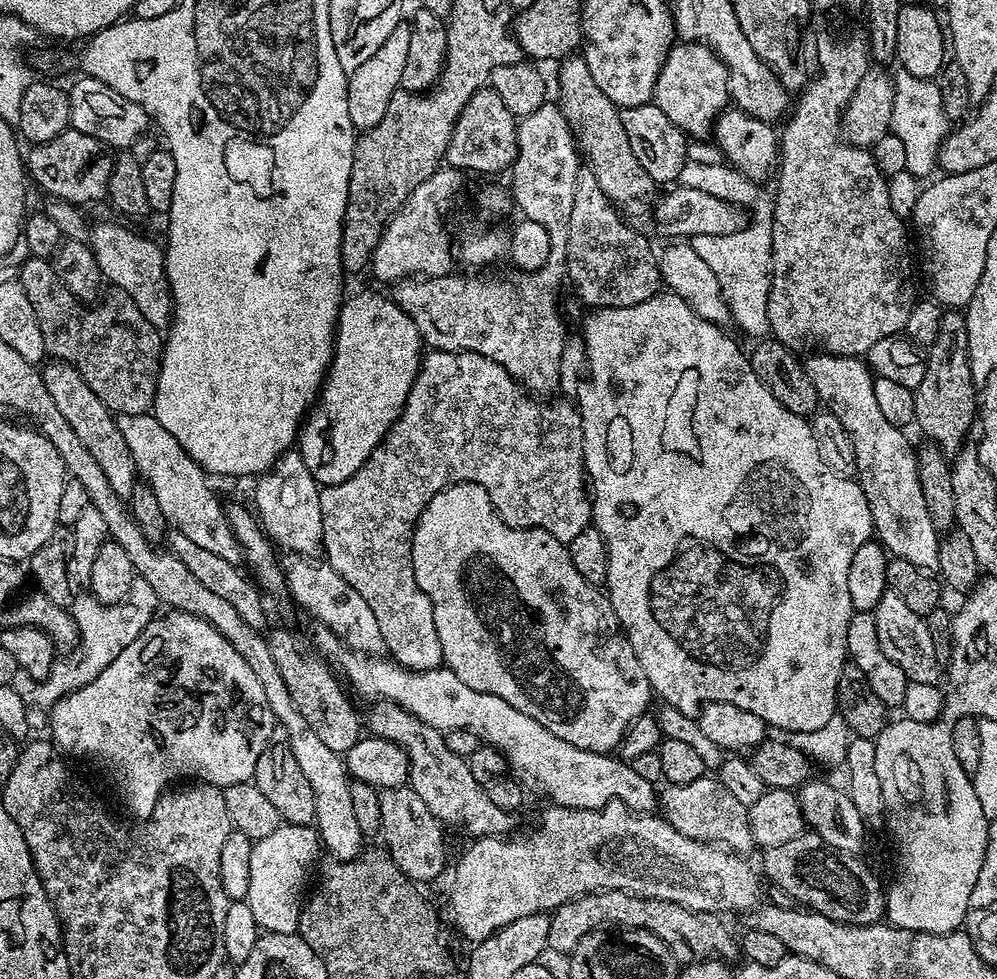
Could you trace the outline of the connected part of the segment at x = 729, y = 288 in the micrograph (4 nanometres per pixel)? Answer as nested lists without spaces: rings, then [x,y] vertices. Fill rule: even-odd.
[[[767,207],[758,209],[756,221],[751,224],[752,221],[737,232],[731,232],[725,236],[693,236],[690,243],[694,250],[698,250],[698,255],[706,261],[706,266],[710,266],[710,270],[714,270],[714,275],[718,277],[722,294],[726,298],[728,308],[732,311],[735,327],[740,327],[748,336],[764,338],[770,332],[768,299],[772,285],[772,218],[769,209]]]

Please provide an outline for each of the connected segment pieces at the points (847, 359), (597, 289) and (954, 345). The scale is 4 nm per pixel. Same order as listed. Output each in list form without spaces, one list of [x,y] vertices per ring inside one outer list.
[[[817,351],[815,354],[809,356],[812,357],[807,357],[807,359],[804,360],[804,369],[806,370],[806,374],[810,374],[810,382],[814,382],[816,397],[818,397],[821,405],[823,405],[827,411],[834,414],[834,418],[838,418],[838,422],[842,422],[842,426],[846,426],[846,434],[850,434],[850,442],[854,446],[854,458],[856,459],[855,475],[858,477],[860,489],[866,494],[866,502],[870,506],[870,514],[872,515],[872,527],[875,535],[878,537],[879,543],[883,544],[885,549],[887,549],[893,557],[909,560],[914,566],[925,570],[938,569],[938,550],[940,549],[941,537],[936,532],[934,524],[930,520],[930,513],[926,510],[926,501],[922,498],[922,487],[919,482],[918,474],[919,466],[916,464],[917,449],[908,441],[907,435],[909,433],[905,431],[905,429],[894,426],[894,422],[888,421],[887,418],[882,415],[882,409],[878,407],[878,402],[874,399],[874,373],[872,369],[868,367],[863,359],[854,356],[833,356],[831,352],[822,351]]]
[[[581,167],[577,174],[577,184],[574,186],[574,206],[571,207],[566,280],[570,288],[580,295],[581,302],[589,304],[587,307],[592,310],[638,306],[638,302],[654,298],[662,288],[657,249],[652,249],[651,242],[638,229],[631,228],[616,212],[619,212],[617,205],[608,199],[602,186],[598,186],[598,178],[594,176],[592,169]]]
[[[960,310],[945,311],[942,326],[938,328],[938,338],[926,349],[926,374],[916,387],[914,402],[915,427],[925,432],[927,439],[936,444],[945,454],[955,454],[965,447],[968,431],[978,420],[978,382],[970,370],[970,338],[964,321],[965,313]]]

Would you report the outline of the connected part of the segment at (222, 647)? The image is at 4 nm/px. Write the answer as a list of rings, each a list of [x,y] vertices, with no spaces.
[[[172,610],[167,614],[169,616],[157,615],[150,621],[138,638],[134,638],[134,642],[131,642],[130,646],[123,650],[110,666],[106,666],[98,674],[98,678],[78,690],[74,690],[68,696],[61,696],[60,701],[55,704],[50,713],[52,743],[61,753],[67,754],[69,757],[93,756],[94,759],[101,760],[106,767],[112,768],[113,774],[116,775],[116,784],[120,787],[120,796],[124,799],[125,806],[136,815],[133,817],[137,821],[147,820],[151,816],[154,806],[171,785],[168,783],[178,779],[179,776],[193,776],[191,778],[193,781],[214,784],[221,790],[231,784],[249,783],[256,775],[258,758],[262,754],[262,750],[272,740],[274,727],[270,702],[266,702],[266,690],[262,690],[262,686],[258,682],[258,674],[254,674],[254,670],[250,670],[250,662],[246,662],[246,658],[242,658],[242,654],[238,654],[238,650],[234,650],[234,646],[230,646],[230,642],[226,638],[222,638],[222,634],[218,634],[218,630],[214,630],[214,626],[210,626],[210,622],[189,612]]]

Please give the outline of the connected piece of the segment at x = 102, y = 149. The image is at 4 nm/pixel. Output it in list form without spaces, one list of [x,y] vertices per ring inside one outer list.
[[[71,130],[58,134],[45,144],[37,144],[26,156],[26,172],[36,179],[41,193],[56,195],[77,206],[104,200],[108,194],[108,183],[112,173],[113,153],[108,145],[98,142],[81,132]]]

